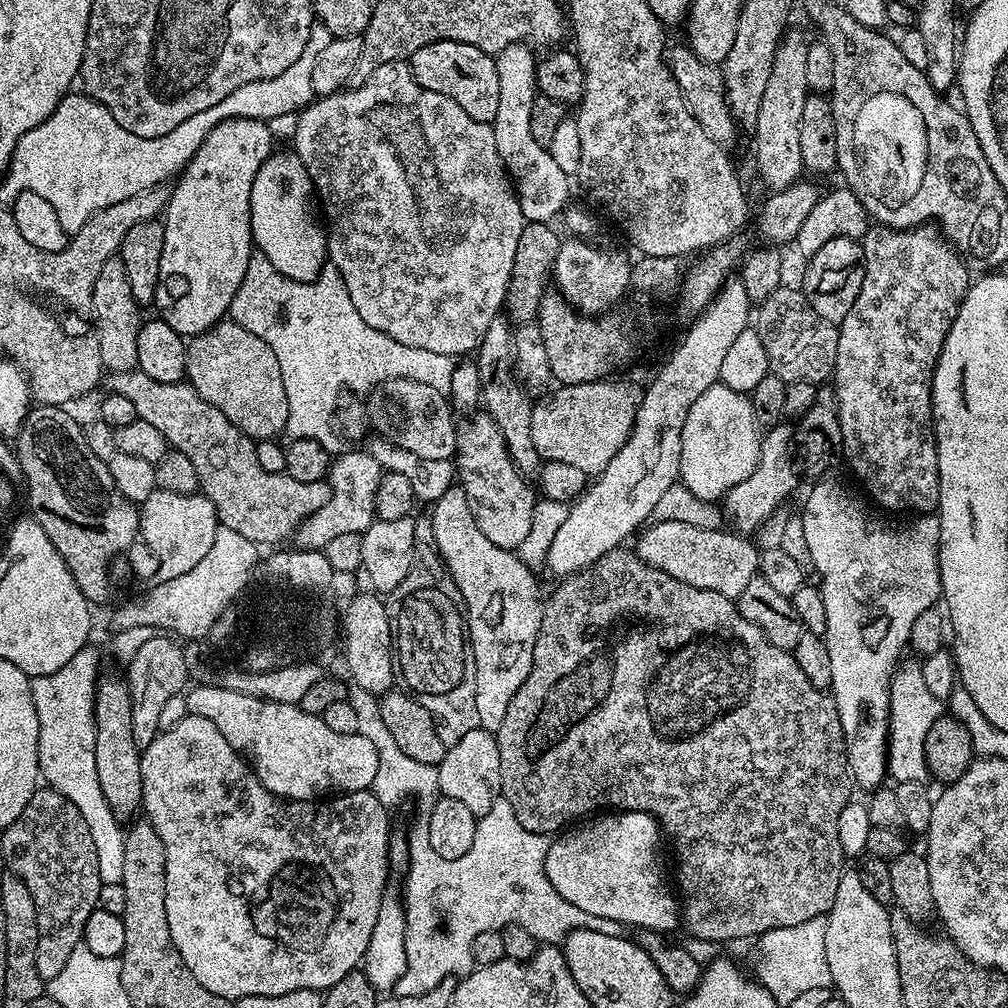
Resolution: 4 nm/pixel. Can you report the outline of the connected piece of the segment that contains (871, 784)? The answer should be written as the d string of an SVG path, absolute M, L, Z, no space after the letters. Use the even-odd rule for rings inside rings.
M820 478L804 500L804 544L812 555L812 564L824 581L818 587L826 602L826 630L823 638L830 650L834 673L830 695L838 706L842 734L846 742L848 770L853 781L867 790L875 790L888 776L890 743L890 682L902 659L900 651L909 647L910 630L926 609L941 599L940 518L920 514L909 524L891 524L875 516L858 497L840 484Z

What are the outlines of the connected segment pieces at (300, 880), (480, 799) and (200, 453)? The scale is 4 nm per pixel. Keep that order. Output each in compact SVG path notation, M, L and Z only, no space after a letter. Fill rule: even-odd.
M181 715L182 718L173 728L165 727L140 753L142 762L142 808L148 823L154 826L162 846L166 850L166 922L170 922L170 938L182 954L182 962L190 966L190 974L210 990L233 1002L247 996L277 996L290 994L294 990L314 990L320 992L342 982L346 974L361 967L367 946L370 943L374 926L378 923L379 908L386 897L384 883L388 880L390 865L388 860L389 809L376 797L376 793L341 792L331 798L314 800L290 800L275 796L256 777L247 759L230 744L210 722L210 718Z
M482 727L470 730L470 734L445 751L437 772L440 796L449 796L454 798L454 802L462 802L469 808L470 814L477 818L489 815L494 802L501 795L500 759L495 735Z
M116 370L109 376L112 377L108 380L107 391L122 394L122 398L130 398L130 402L134 402L137 417L150 422L150 426L155 426L168 439L169 445L175 451L186 454L186 458L194 462L194 470L198 470L203 495L207 496L210 502L214 502L221 525L242 534L242 538L250 538L250 542L258 546L276 544L287 536L289 539L306 517L314 514L314 510L318 510L328 501L332 491L328 489L324 480L307 484L290 478L284 472L262 470L262 465L258 463L256 441L242 430L238 430L238 426L234 426L234 422L230 422L230 418L226 418L226 414L218 410L218 406L210 406L210 402L206 402L206 398L202 398L202 394L198 394L198 390L194 390L192 384L154 382L146 373L139 370L131 372Z

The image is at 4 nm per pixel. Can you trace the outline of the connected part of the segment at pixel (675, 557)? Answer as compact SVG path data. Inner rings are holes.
M660 520L639 538L634 550L648 565L670 573L679 581L738 598L759 573L761 549L742 537L745 535L724 531L691 526L681 520Z

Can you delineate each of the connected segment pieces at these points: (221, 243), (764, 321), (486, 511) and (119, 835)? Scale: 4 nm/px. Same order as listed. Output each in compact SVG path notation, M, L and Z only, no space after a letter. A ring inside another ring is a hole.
M241 116L214 126L175 181L176 189L171 189L168 207L162 213L164 241L154 308L160 311L157 312L159 319L165 320L182 337L197 336L225 319L234 294L238 294L238 286L242 286L242 277L246 275L246 266L254 251L250 192L262 162L274 151L272 132L268 128L271 127L263 120Z
M781 286L770 298L761 303L754 312L756 333L768 351L769 373L782 378L788 384L810 382L823 385L824 379L833 375L838 354L837 325L826 322L808 304L799 287Z
M481 416L469 428L459 429L454 472L458 477L458 487L466 494L470 514L474 514L474 522L478 522L478 530L482 530L494 546L519 549L526 534L530 534L534 499L531 490L524 485L520 470L509 458L501 431L488 417Z
M85 646L54 674L37 676L32 680L32 697L38 710L38 762L43 783L61 792L82 814L94 838L98 854L98 872L101 884L119 884L126 862L124 853L125 829L112 813L98 786L98 765L94 763L96 745L96 689L101 679L100 656Z

